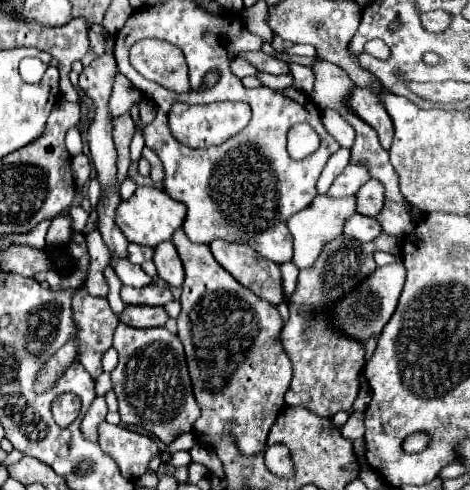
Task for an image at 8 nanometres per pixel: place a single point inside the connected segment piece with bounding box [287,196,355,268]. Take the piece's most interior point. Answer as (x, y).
(319, 223)

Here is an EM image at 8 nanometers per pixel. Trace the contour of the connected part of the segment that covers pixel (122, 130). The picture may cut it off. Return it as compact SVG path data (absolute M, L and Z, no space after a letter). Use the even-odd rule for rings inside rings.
M129 114L113 118L113 140L117 150L117 180L119 184L127 178L129 168L129 144L133 138L133 118Z

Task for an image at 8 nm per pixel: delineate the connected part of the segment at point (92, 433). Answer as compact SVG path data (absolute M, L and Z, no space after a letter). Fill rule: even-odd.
M97 396L87 412L87 416L83 418L83 430L85 430L85 436L91 438L91 440L97 440L97 426L105 420L107 416L107 406L105 406L105 398L103 396Z

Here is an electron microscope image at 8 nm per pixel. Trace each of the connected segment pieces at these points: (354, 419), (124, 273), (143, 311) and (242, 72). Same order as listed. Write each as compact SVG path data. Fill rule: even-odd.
M354 412L343 425L343 428L341 428L341 434L343 434L347 440L351 440L351 442L363 438L364 433L365 426L363 412Z
M117 260L117 268L115 268L119 280L125 284L125 286L137 286L137 288L143 288L143 286L149 286L153 284L153 278L147 276L141 266L137 264L131 264L127 260Z
M125 306L121 322L131 328L159 328L169 320L165 308L161 306Z
M235 58L235 60L231 62L231 72L235 72L239 78L255 76L255 74L257 74L257 70L255 70L249 62L245 62L245 60L241 60L241 58Z

